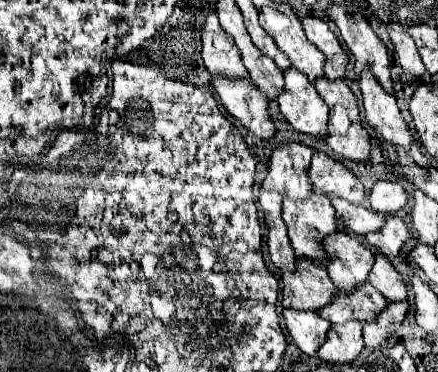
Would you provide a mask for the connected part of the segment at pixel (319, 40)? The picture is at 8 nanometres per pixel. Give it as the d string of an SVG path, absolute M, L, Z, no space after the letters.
M306 16L302 20L302 26L304 26L304 32L306 32L306 38L326 56L328 62L336 62L336 74L328 74L326 68L324 68L324 76L328 80L338 80L338 78L344 78L346 74L346 64L348 64L348 54L342 50L338 38L330 32L328 24L316 16Z

